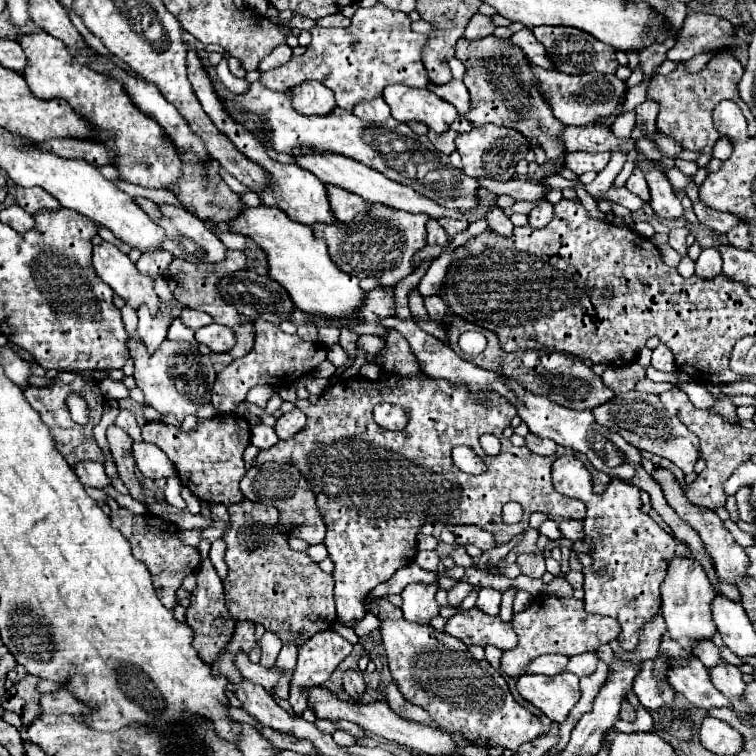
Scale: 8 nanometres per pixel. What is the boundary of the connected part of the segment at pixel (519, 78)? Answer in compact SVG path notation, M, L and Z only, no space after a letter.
M488 35L480 41L466 41L458 39L456 43L456 57L464 63L466 75L464 83L470 91L472 107L466 115L466 119L474 125L504 125L514 127L526 135L530 143L538 143L544 147L548 159L562 159L564 157L564 145L558 139L558 133L562 131L562 123L554 119L550 105L542 99L538 87L534 85L534 77L528 65L528 59L522 51L518 51L516 45L510 43L510 39L500 39L494 35Z

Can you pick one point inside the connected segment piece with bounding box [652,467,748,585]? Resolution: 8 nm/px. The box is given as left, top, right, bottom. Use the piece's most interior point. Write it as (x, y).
(730, 560)

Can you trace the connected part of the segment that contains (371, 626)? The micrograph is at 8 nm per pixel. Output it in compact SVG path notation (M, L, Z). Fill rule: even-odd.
M368 613L362 621L358 621L358 625L354 625L354 631L356 631L356 635L368 635L368 633L372 633L372 631L376 631L378 627L380 627L380 619L374 615L374 613Z

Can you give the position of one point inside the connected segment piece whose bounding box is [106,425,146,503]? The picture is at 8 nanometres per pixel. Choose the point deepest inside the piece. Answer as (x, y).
(120, 443)

